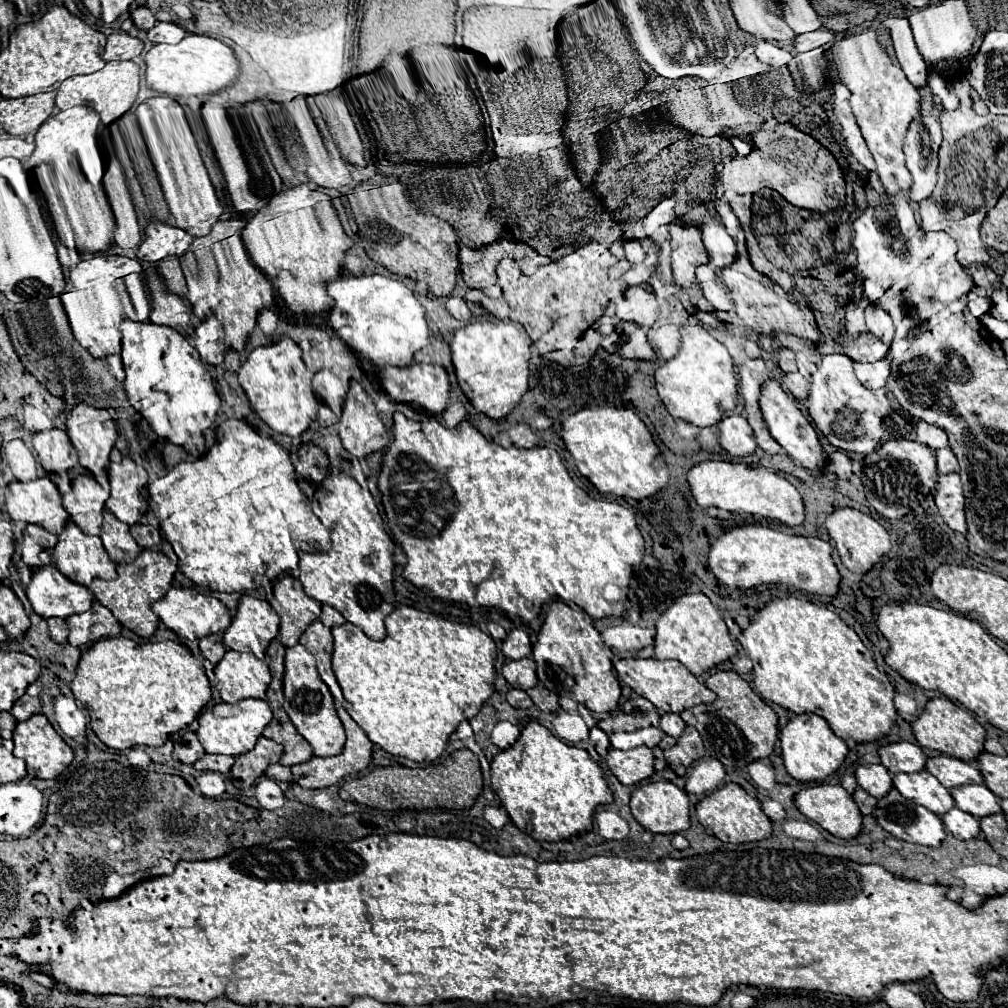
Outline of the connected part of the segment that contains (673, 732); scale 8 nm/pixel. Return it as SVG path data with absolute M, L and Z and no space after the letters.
M664 713L660 719L660 729L670 737L680 737L684 727L686 727L686 723L682 721L682 717L678 713Z

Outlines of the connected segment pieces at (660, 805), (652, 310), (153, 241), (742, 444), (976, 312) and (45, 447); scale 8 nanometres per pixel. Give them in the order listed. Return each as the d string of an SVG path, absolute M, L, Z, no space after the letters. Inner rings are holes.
M670 781L646 783L630 799L634 819L652 833L682 833L690 827L688 795Z
M630 287L624 293L622 303L616 305L616 317L622 321L632 321L640 327L650 327L658 319L658 303L654 293L642 287Z
M152 221L146 227L146 239L142 241L138 249L138 259L140 261L160 261L166 257L180 257L192 243L194 237L190 237L186 231L172 227L162 221Z
M730 415L724 417L718 423L720 429L720 445L734 457L746 457L752 455L756 449L756 441L752 435L752 429L748 425L748 421L740 415Z
M972 291L968 293L968 308L971 314L976 318L981 318L984 314L988 313L991 308L990 301L987 298L979 297Z
M62 429L34 433L32 445L38 461L48 473L62 473L78 463L78 455Z

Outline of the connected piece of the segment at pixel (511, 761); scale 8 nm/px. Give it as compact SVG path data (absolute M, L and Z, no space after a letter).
M530 721L520 739L510 749L500 751L490 767L492 789L510 819L518 829L538 841L556 843L590 831L596 807L612 803L612 791L602 777L602 769L588 751L566 745L536 721Z

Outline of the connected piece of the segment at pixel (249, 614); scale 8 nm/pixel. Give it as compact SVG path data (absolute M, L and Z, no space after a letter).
M242 595L232 625L224 631L224 645L232 651L250 651L264 659L272 639L278 637L280 617L270 603Z

